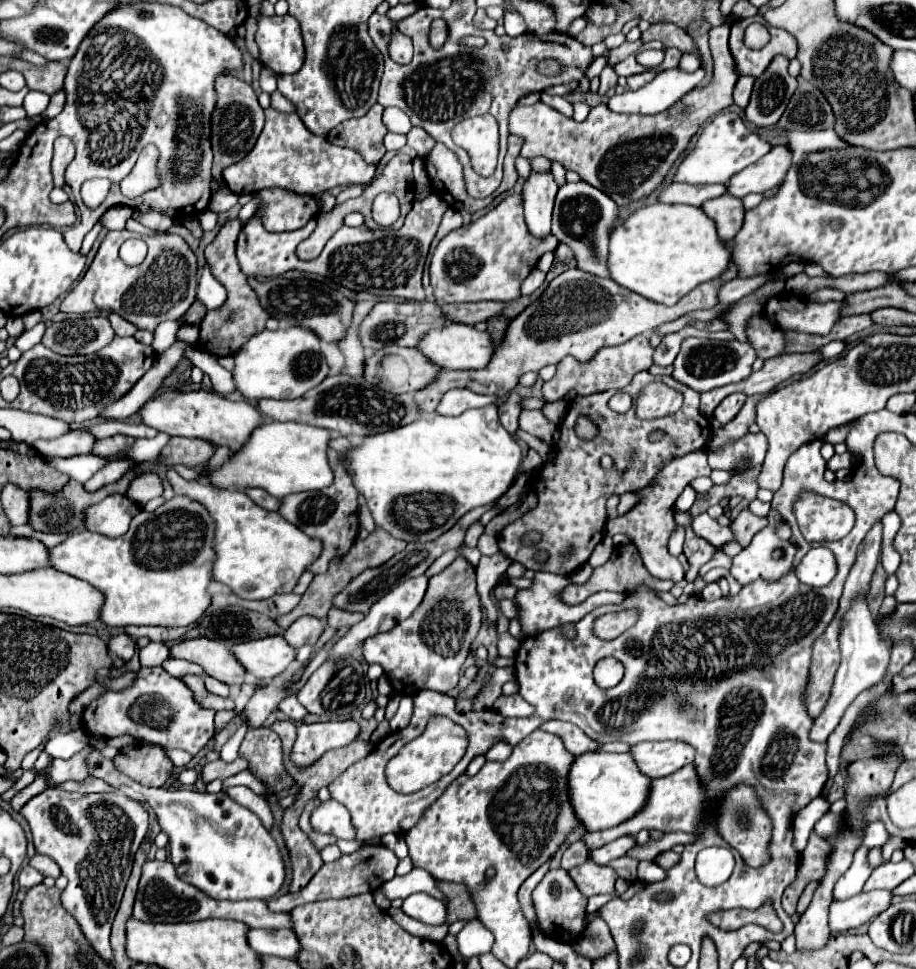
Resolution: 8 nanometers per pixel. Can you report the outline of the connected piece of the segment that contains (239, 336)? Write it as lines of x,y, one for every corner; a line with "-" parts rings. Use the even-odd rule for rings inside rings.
237,219
235,221
229,221
219,231
217,239
205,247
205,259
209,261
213,275
227,289
227,301
223,303
223,307
219,307
215,311
207,311
205,319
199,325
201,331
199,331
197,345
201,349
209,351
211,355
217,355
217,357
235,355
237,349
241,349
243,343
247,343
255,333
259,333
259,331
265,329
265,321
269,319
269,313
261,307
261,303
257,299
257,293
251,289
251,285
247,283
245,273
241,271
241,267
237,263
237,257
235,257
235,241
237,241
239,231
241,231
241,223
-
231,313
233,313
233,319
229,321
229,315

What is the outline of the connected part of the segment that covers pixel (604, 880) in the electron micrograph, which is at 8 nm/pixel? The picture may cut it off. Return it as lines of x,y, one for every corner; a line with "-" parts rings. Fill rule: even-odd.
587,861
579,867
573,867
569,871
571,879
575,881
577,889
585,895
615,895
615,881
617,873
611,867
597,865
593,861

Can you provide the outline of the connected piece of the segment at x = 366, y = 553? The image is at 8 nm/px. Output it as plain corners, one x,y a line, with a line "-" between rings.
375,527
375,531
373,531
367,539
363,539
363,541
357,539
357,541
353,543
349,555
341,555
341,559
333,559
333,563
329,565
329,571
327,571
327,573
315,575
315,579
311,581
309,589
307,589
305,595
301,597
299,605
297,605
293,611
289,611
289,613
277,617
275,621
279,623
279,627
287,629
295,619
299,619
299,617
303,617
303,615
313,615
313,617
325,619
325,617
327,617
327,611
331,609
331,599
333,599
333,595
337,595
337,591
341,591
341,587
345,587
345,585
347,585
353,577
357,577
363,569
383,565
383,563
385,563
387,559
391,559
395,553
399,553
401,549
405,549
405,545
407,545
405,541
393,539
387,531
381,531
381,527

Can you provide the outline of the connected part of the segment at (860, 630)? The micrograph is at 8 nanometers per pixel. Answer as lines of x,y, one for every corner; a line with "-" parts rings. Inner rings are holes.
857,599
853,603
853,607
847,611
845,623
841,625
839,641
841,641
841,665
839,665
839,671
835,675
831,699
829,699
825,711
815,719
815,725
813,725
811,735
809,735
817,743
827,741
827,737
833,733
833,729
837,727
839,719
843,717
843,713
851,705
851,701
867,687
879,683
887,675
887,667
889,667
889,657
891,657
889,647
887,647
885,639
881,637
877,623
875,623
875,617
869,613
865,601

